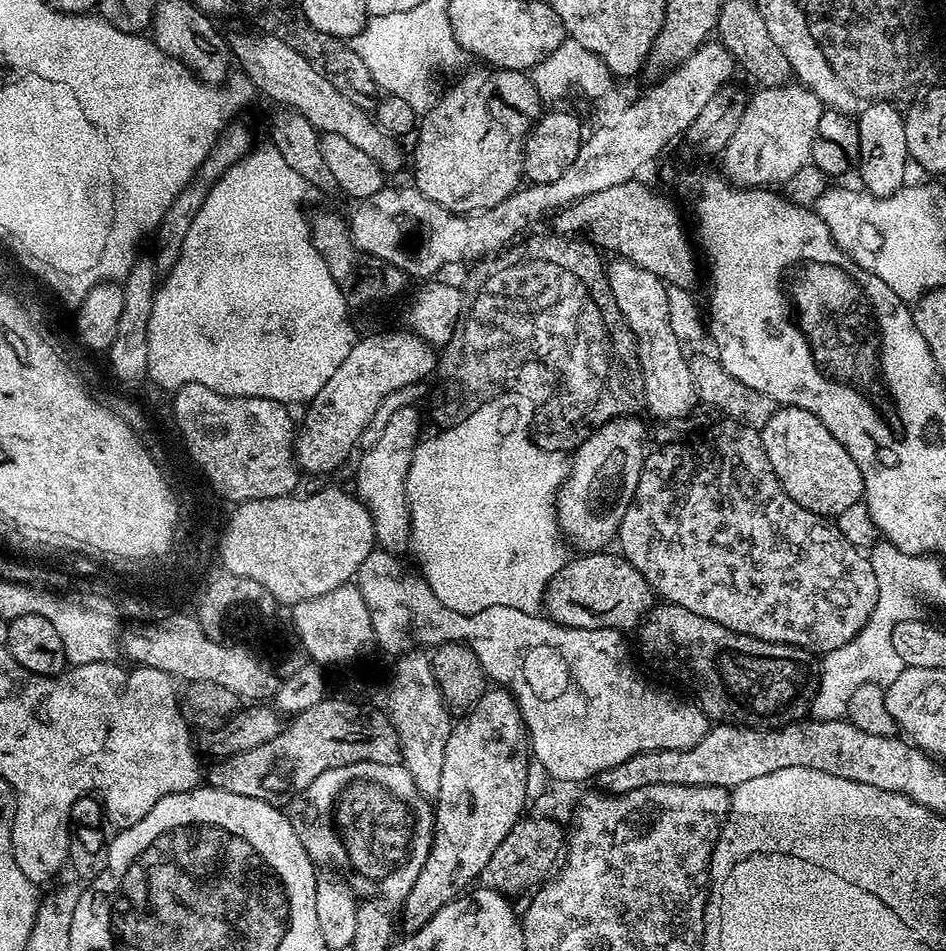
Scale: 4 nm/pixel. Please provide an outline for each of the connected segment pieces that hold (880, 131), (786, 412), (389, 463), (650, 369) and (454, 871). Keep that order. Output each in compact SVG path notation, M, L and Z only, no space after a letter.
M868 102L856 120L860 139L858 173L863 191L871 196L892 196L905 187L904 175L910 169L910 157L906 146L906 130L901 109L892 102Z
M777 407L759 433L778 482L798 506L821 518L836 518L848 506L862 500L864 474L858 470L842 442L838 442L838 438L834 438L834 434L830 434L823 422L807 408Z
M402 406L386 420L376 442L361 456L354 472L357 499L371 514L373 537L385 552L399 553L411 539L412 510L405 498L405 478L408 476L412 451L417 445L419 409Z
M619 258L613 259L612 265L607 265L606 275L608 277L608 288L614 294L616 303L620 310L623 323L633 332L636 341L636 353L642 373L642 402L644 408L653 419L661 416L681 416L683 419L689 417L692 408L698 404L696 397L696 386L691 376L690 363L687 355L684 356L682 342L672 332L670 317L668 315L668 299L666 298L666 284L656 275L650 274L648 270L629 260Z
M499 686L489 687L480 697L480 701L461 716L464 717L453 723L452 733L446 742L441 782L434 795L434 831L430 837L428 856L402 902L403 931L408 934L426 926L426 922L430 922L430 918L434 918L434 914L438 914L442 906L456 899L473 882L479 881L480 871L484 869L486 862L490 862L490 854L498 850L498 842L502 842L502 838L521 819L525 811L524 802L529 799L527 770L530 763L530 744L526 739L524 719L520 717L520 708L513 700L512 693Z

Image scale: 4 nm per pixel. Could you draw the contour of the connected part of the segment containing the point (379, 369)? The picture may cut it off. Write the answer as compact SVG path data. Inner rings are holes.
M404 328L361 335L322 390L305 407L302 426L299 425L293 441L297 467L312 474L336 469L355 446L384 395L406 388L435 371L436 358L432 352L420 336Z

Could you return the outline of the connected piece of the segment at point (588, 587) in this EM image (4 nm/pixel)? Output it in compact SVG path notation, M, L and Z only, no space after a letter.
M601 550L580 554L577 560L569 559L563 566L557 567L542 599L542 608L548 619L566 628L609 630L635 629L643 621L653 607L654 593L646 578L642 578L630 561L623 555L611 556L610 553Z

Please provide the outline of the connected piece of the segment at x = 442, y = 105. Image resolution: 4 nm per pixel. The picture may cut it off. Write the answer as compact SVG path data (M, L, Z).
M476 66L448 93L441 95L436 104L419 121L415 133L416 149L410 152L414 187L440 207L455 213L481 212L494 207L521 187L524 176L524 138L528 129L542 114L542 101L532 85L531 75L509 68Z

